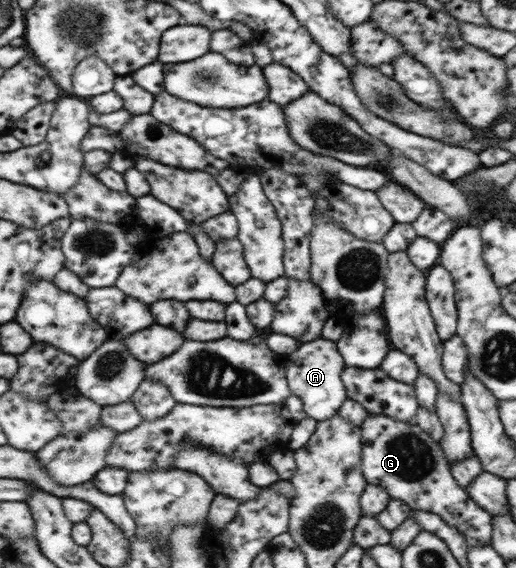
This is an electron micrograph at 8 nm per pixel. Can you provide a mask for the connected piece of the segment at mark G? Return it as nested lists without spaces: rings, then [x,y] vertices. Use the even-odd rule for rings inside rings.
[[[370,413],[362,423],[362,473],[366,483],[383,487],[391,499],[405,501],[412,510],[439,515],[465,538],[467,547],[491,543],[492,516],[476,505],[469,493],[454,479],[451,464],[439,442],[414,422],[400,422],[386,414]]]

